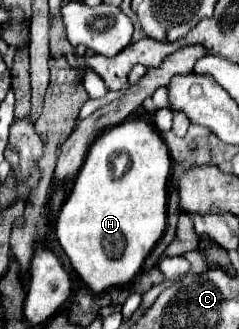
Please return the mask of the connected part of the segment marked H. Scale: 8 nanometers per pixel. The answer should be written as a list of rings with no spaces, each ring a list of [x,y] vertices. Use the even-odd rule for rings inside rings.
[[[130,119],[114,125],[112,131],[102,133],[98,143],[90,147],[82,171],[78,171],[72,191],[56,217],[56,239],[70,257],[74,271],[82,277],[92,293],[126,285],[142,271],[146,257],[166,229],[166,187],[170,177],[170,161],[172,159],[166,143],[152,129],[152,125],[142,119]],[[120,155],[128,157],[128,167],[122,177],[114,177],[114,161]]]

